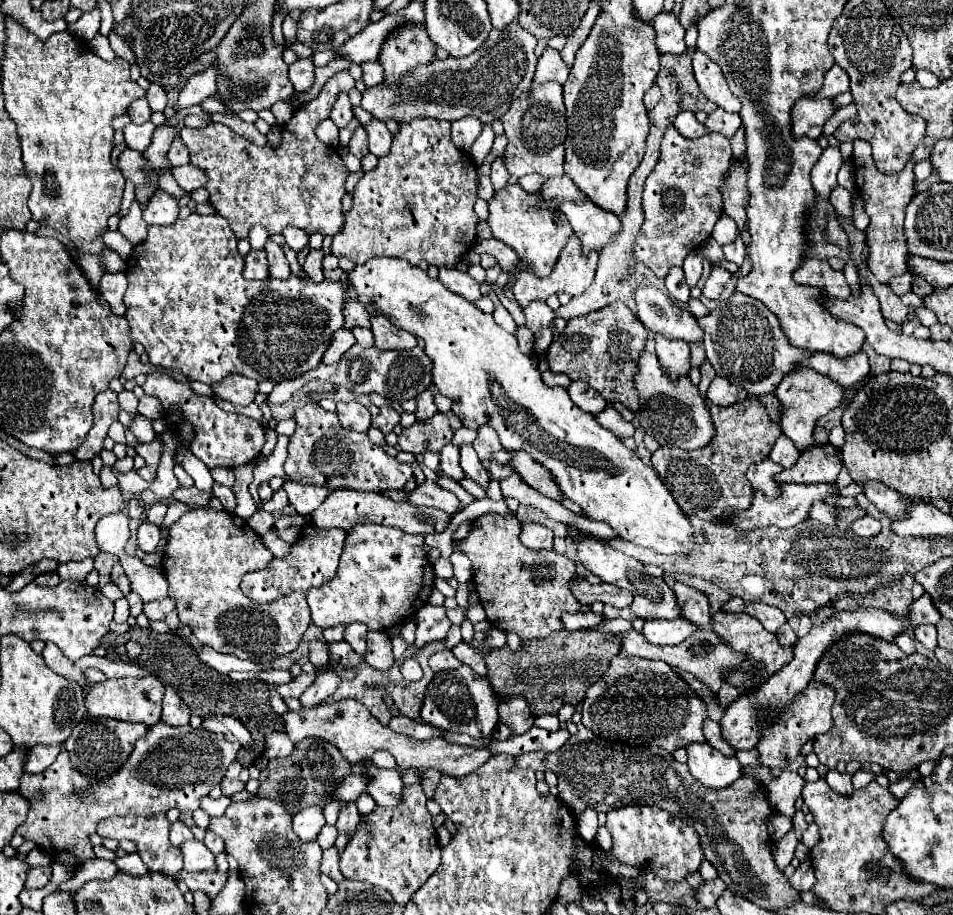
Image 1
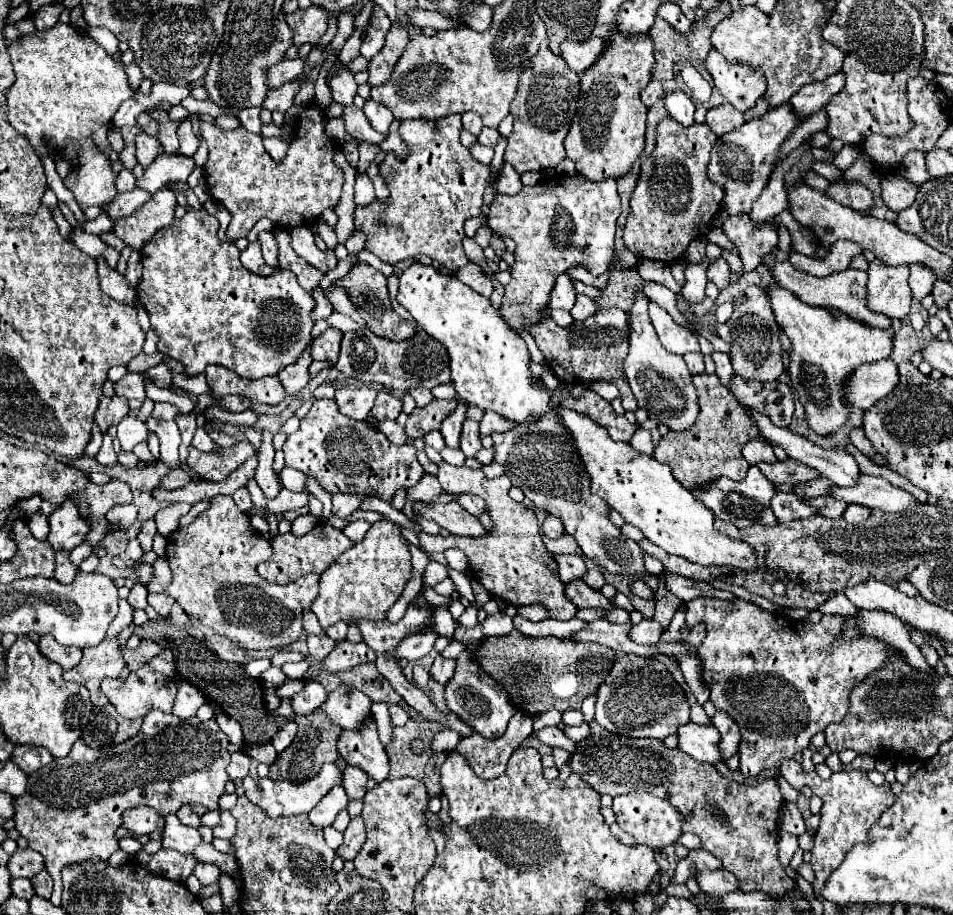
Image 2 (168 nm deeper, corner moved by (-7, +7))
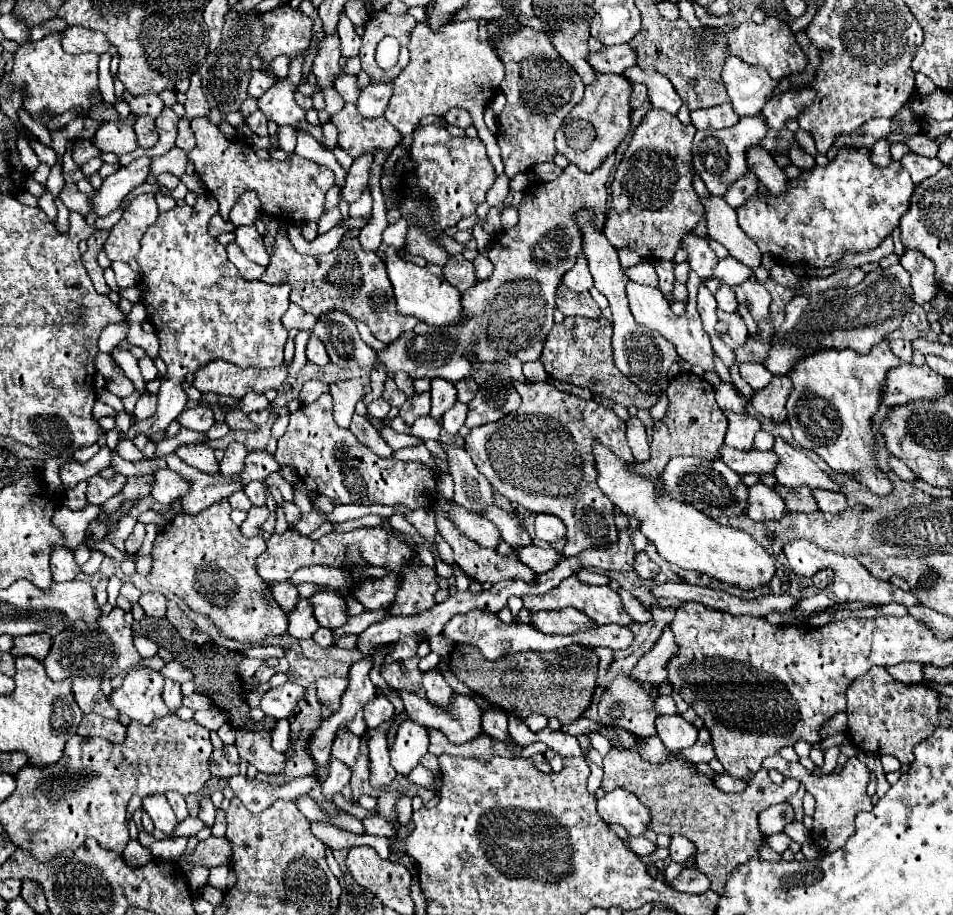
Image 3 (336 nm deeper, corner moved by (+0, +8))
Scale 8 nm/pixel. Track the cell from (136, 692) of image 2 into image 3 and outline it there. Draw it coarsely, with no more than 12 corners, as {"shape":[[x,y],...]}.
{"shape":[[139,667],[109,701],[119,713],[151,725],[169,713],[161,673]]}

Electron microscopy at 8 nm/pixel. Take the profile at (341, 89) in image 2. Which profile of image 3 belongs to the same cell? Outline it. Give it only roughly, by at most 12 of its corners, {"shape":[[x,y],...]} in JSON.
{"shape":[[325,35],[313,63],[319,87],[333,85],[339,67],[339,35]]}

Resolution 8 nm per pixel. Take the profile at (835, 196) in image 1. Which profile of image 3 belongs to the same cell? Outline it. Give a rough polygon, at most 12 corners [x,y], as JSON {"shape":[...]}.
{"shape":[[799,143],[789,149],[789,159],[799,169],[811,169],[815,157],[805,153]]}

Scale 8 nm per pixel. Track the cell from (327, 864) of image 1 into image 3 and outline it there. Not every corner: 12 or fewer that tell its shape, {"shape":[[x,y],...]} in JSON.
{"shape":[[379,815],[363,819],[365,833],[397,837],[397,827]]}

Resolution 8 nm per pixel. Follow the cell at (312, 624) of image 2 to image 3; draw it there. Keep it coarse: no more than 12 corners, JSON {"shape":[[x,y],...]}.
{"shape":[[271,581],[271,595],[283,607],[293,611],[299,601],[297,587],[283,581]]}

